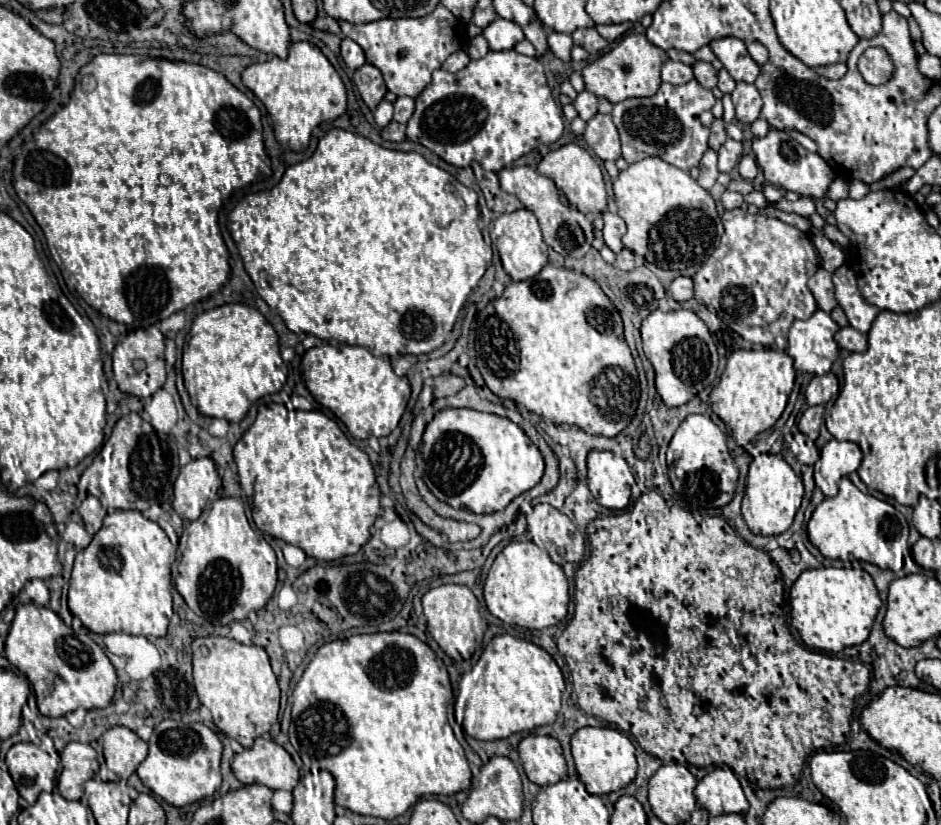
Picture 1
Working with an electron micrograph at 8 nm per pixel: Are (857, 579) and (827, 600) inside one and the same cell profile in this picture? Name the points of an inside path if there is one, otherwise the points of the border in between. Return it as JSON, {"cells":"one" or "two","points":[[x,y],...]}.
{"cells":"one","points":[[832,601]]}

